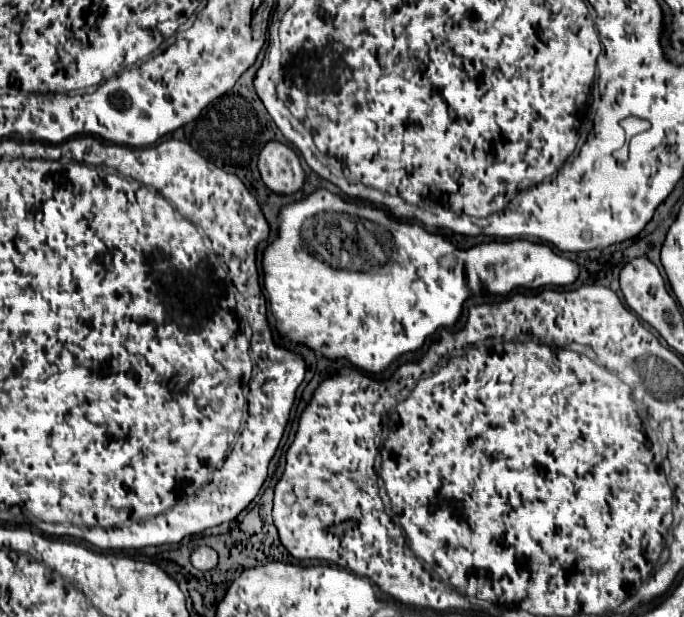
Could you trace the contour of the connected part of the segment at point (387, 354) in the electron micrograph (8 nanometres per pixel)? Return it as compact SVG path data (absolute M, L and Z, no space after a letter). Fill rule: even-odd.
M318 189L314 191L310 197L302 199L300 203L282 207L280 211L280 233L278 233L278 241L274 241L270 247L266 247L264 251L264 287L270 299L270 307L272 313L276 317L278 323L278 331L282 335L286 335L292 341L300 341L306 343L308 347L324 353L328 359L348 359L352 365L356 365L358 369L366 371L366 373L380 373L384 371L394 359L398 359L400 355L408 353L408 351L416 351L422 347L422 343L426 339L430 339L440 327L450 327L458 321L460 313L462 313L462 303L470 293L510 293L516 287L528 287L528 289L538 289L544 285L570 285L578 279L580 275L580 267L578 263L556 255L548 245L544 243L535 243L532 241L490 241L490 243L482 243L476 245L472 249L460 251L456 247L452 247L450 241L446 241L442 235L434 235L428 233L426 229L422 229L416 223L404 223L404 221L396 221L392 217L388 217L382 209L370 207L370 205L362 205L356 201L346 201L340 195L334 195L326 189Z

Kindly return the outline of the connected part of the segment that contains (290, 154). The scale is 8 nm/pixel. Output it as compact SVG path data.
M270 141L260 151L258 169L266 187L278 195L292 195L304 185L304 169L298 155L284 143Z

